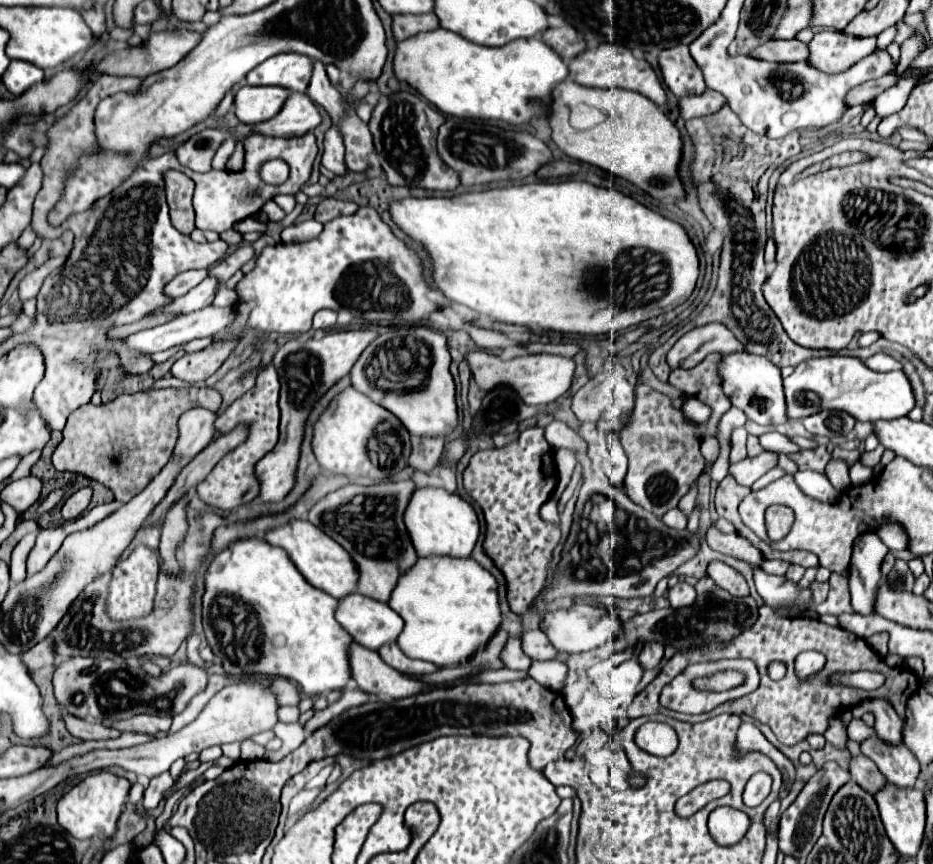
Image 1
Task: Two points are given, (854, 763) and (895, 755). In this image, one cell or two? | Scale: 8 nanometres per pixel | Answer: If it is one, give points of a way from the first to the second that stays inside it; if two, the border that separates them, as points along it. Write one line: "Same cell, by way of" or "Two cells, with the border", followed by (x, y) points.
Two cells, with the border (861, 754), (873, 760), (873, 762), (877, 765), (878, 771), (881, 772), (881, 774), (886, 778), (886, 783)

